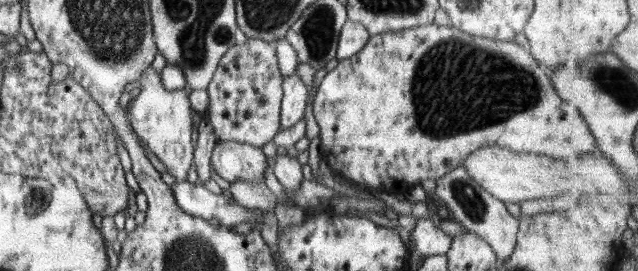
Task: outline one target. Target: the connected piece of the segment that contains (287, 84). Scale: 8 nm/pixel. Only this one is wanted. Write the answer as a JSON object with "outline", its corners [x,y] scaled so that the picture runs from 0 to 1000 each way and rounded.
{"outline":[[[466,269],[444,292],[444,362],[440,362],[440,480],[455,472],[476,435],[481,387],[480,314]]]}

